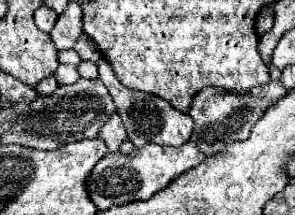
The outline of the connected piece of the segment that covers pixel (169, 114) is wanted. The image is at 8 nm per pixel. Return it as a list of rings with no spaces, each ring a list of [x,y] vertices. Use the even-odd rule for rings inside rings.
[[[101,59],[99,61],[99,79],[105,83],[105,87],[109,89],[109,95],[113,97],[113,103],[117,105],[117,113],[123,119],[123,125],[127,129],[129,139],[133,141],[135,147],[143,147],[145,143],[157,143],[157,145],[171,145],[171,147],[179,147],[181,143],[187,143],[191,133],[193,133],[193,119],[189,119],[189,115],[179,113],[173,105],[169,105],[165,99],[159,99],[155,95],[143,93],[143,91],[135,91],[135,89],[127,89],[125,85],[121,85],[111,69],[111,65]]]

